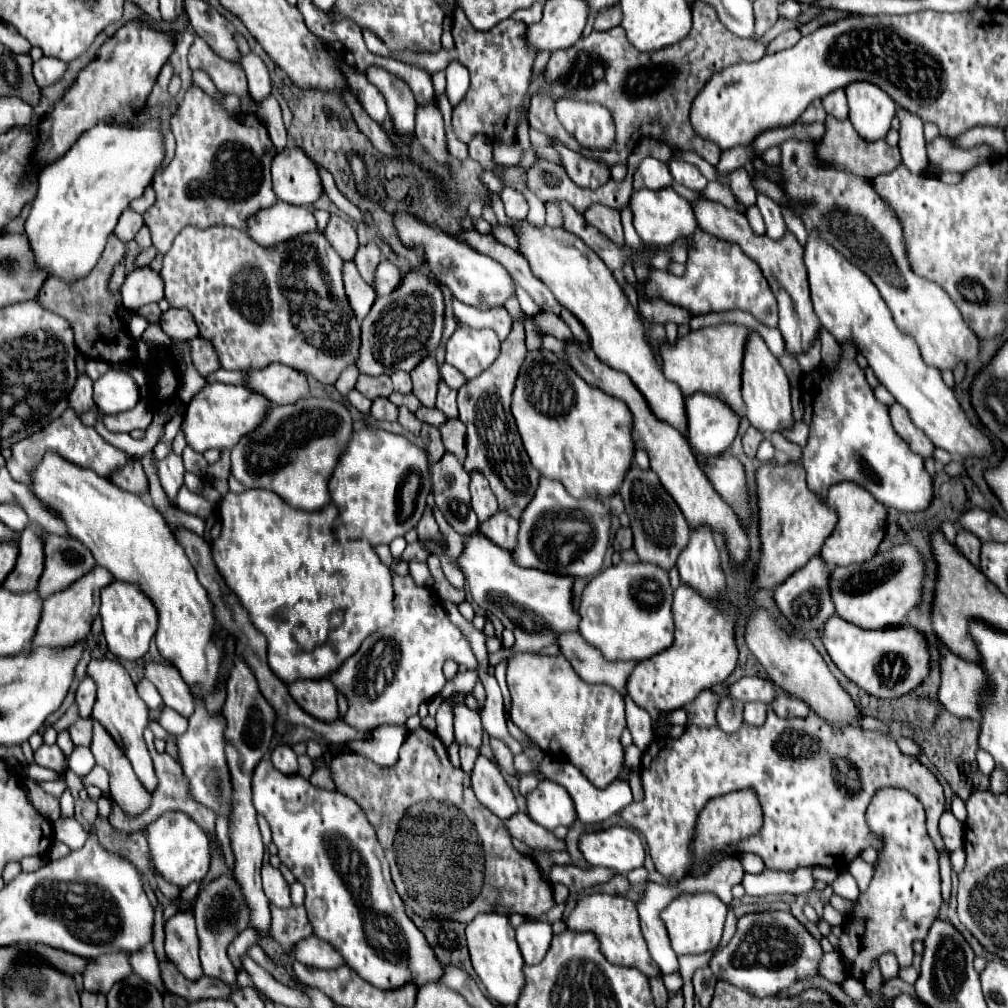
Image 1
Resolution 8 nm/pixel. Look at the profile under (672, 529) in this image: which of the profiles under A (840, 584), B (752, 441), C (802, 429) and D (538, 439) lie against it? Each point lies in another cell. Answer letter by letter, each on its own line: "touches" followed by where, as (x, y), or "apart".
A: apart
B: apart
C: apart
D: touches (624, 476)

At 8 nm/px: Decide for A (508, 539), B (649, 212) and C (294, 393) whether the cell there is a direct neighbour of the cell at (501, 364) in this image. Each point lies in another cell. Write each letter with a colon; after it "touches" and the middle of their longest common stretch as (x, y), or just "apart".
A: touches (509, 515)
B: apart
C: apart

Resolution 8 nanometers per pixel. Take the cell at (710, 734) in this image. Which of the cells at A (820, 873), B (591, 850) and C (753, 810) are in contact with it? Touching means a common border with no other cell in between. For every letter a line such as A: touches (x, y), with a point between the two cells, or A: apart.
A: touches (826, 867)
B: touches (636, 831)
C: touches (733, 843)

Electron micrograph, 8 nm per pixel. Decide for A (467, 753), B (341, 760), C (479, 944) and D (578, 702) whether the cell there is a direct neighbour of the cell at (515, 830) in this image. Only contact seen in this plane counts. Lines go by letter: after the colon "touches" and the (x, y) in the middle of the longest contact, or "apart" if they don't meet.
A: apart
B: touches (507, 830)
C: apart
D: apart

